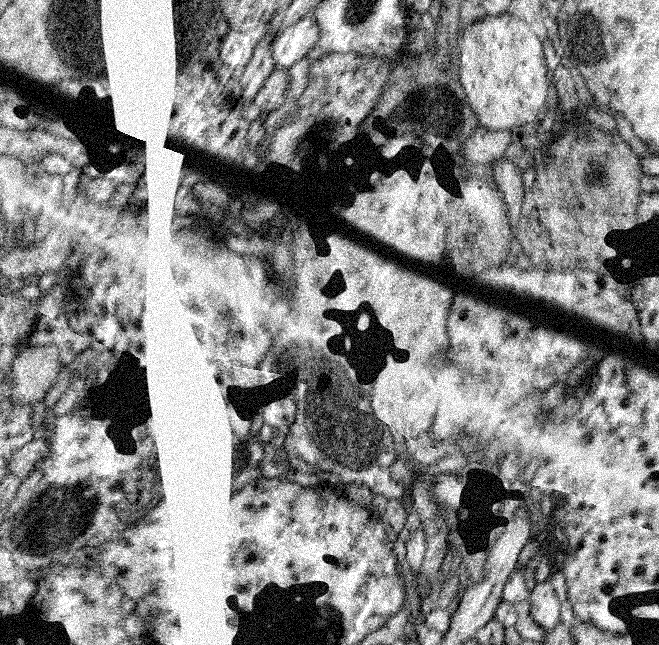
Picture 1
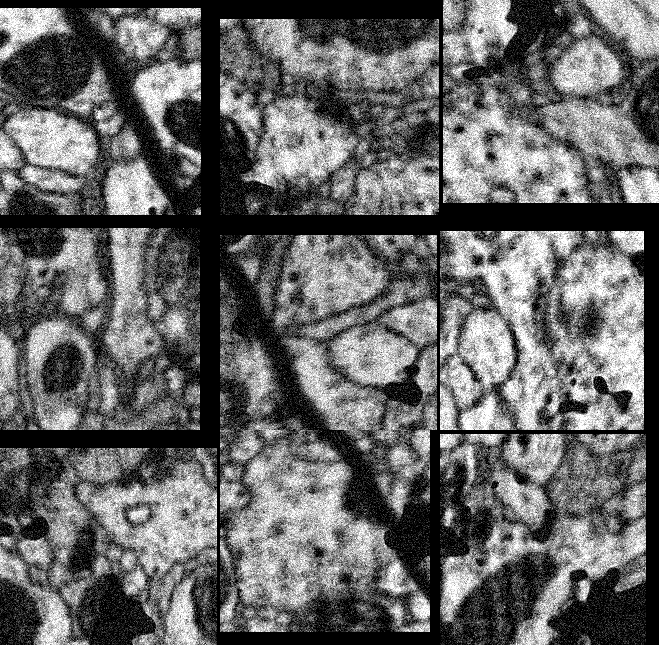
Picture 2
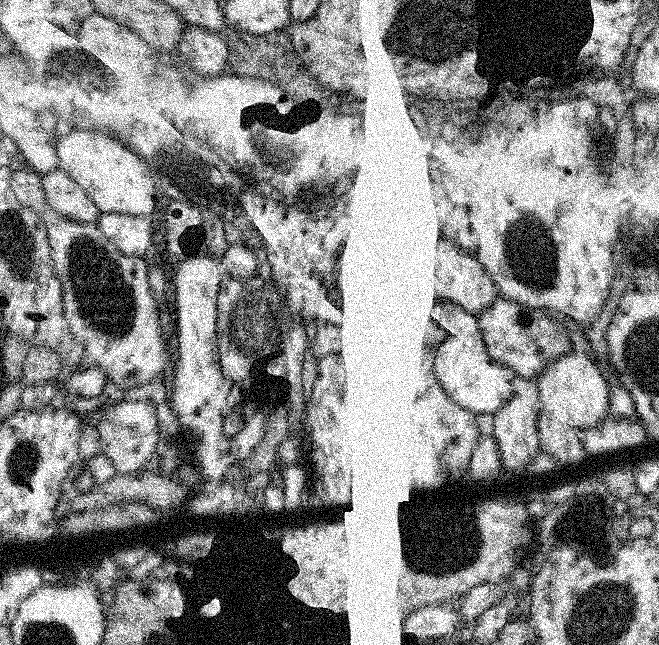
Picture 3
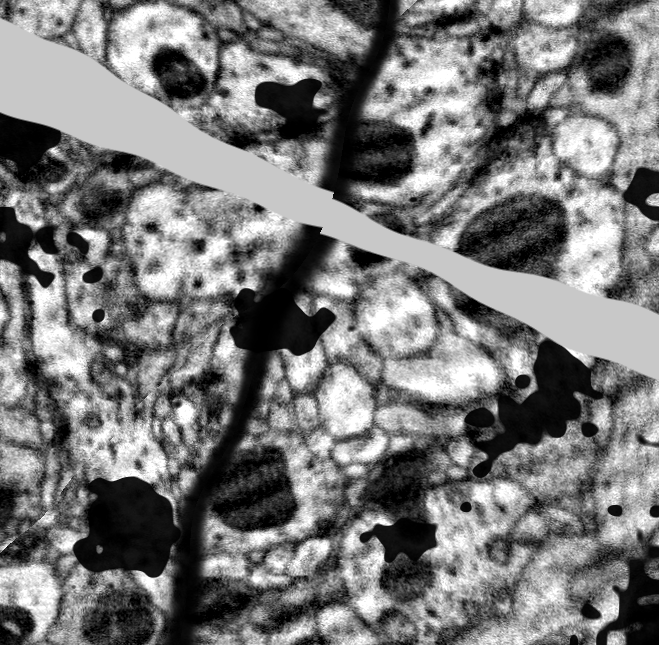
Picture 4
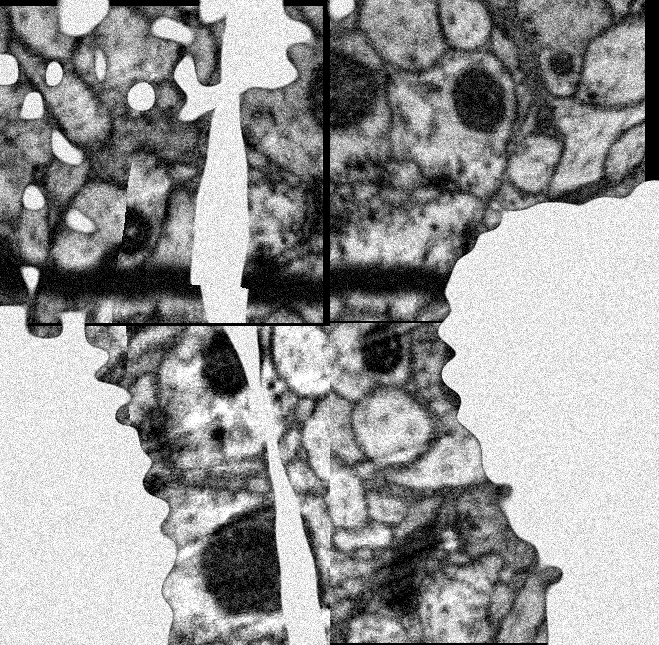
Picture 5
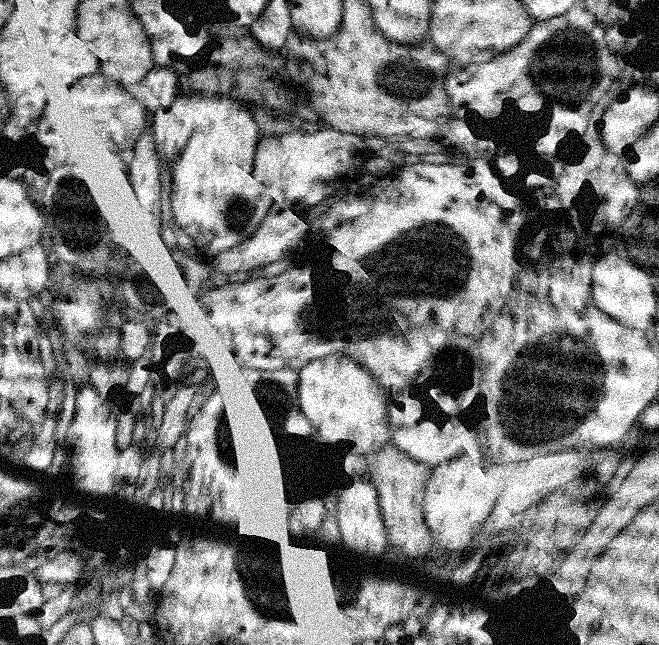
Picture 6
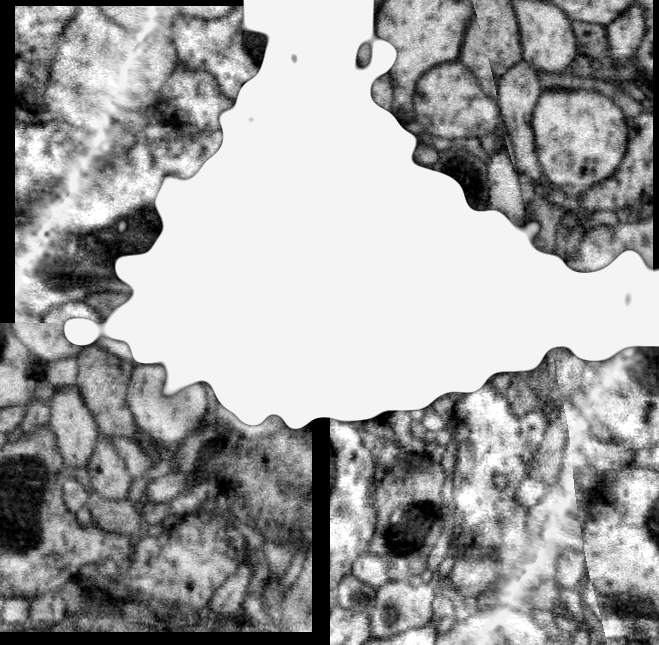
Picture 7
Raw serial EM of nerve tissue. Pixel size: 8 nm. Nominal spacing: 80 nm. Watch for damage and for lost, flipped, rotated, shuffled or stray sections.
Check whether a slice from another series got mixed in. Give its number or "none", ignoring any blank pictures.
1

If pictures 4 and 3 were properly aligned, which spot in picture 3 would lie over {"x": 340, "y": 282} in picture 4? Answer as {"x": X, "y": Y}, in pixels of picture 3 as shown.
{"x": 532, "y": 365}

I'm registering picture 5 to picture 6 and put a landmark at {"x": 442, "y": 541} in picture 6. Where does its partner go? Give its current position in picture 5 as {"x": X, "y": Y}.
{"x": 383, "y": 472}

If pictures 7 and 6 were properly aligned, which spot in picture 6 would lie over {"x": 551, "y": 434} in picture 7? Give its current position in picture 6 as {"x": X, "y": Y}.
{"x": 149, "y": 455}

